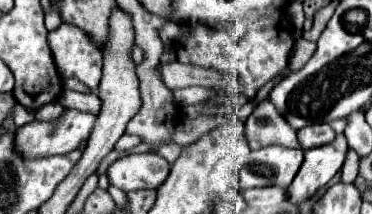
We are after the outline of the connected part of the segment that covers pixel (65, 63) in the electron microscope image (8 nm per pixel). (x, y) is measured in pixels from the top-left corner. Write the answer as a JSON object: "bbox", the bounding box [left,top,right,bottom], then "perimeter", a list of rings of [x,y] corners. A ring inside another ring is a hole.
{"bbox":[48,22,102,90],"perimeter":[[[62,22],[48,34],[52,56],[64,78],[76,78],[90,90],[98,88],[102,78],[102,50],[92,38],[74,24]]]}

